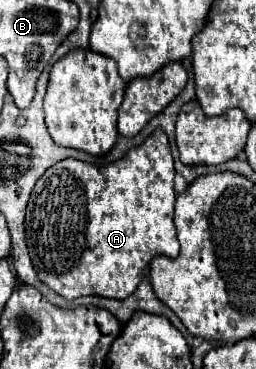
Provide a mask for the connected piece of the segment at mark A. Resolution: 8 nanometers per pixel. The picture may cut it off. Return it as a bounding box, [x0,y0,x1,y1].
[25,130,179,300]

